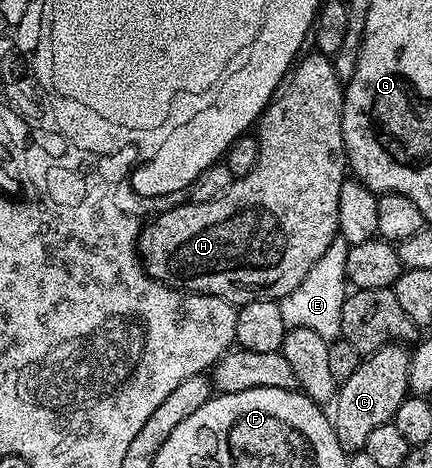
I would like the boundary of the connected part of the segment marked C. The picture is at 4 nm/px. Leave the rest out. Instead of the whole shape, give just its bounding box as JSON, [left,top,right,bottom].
[330,344,410,451]

